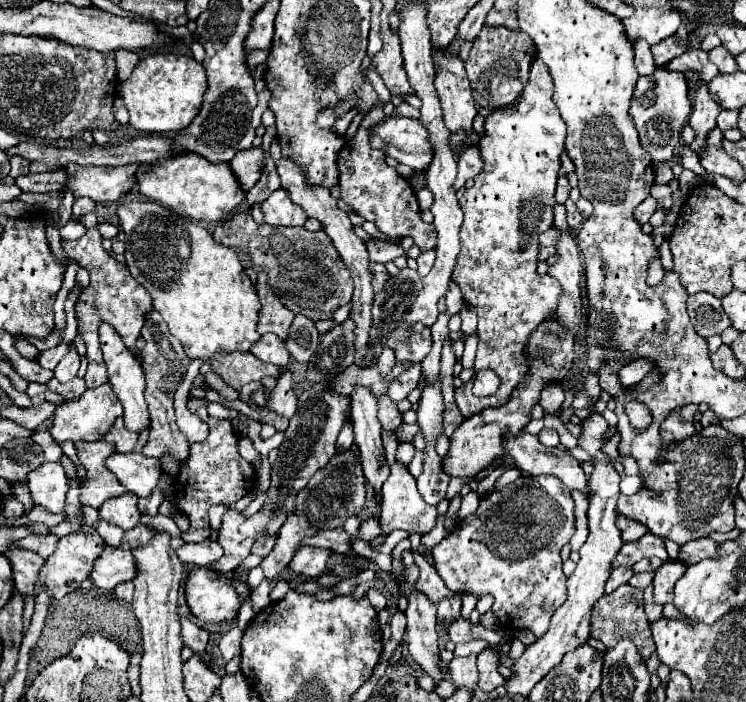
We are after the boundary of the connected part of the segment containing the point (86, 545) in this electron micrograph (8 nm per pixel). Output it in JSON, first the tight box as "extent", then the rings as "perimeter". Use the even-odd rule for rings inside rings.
{"extent":[36,525,106,599],"perimeter":[[[82,525],[80,533],[70,533],[70,535],[62,537],[58,541],[56,551],[46,559],[46,563],[44,563],[42,571],[40,571],[40,577],[38,577],[38,583],[36,583],[36,593],[42,587],[46,587],[50,591],[52,599],[60,599],[66,593],[70,593],[74,589],[80,589],[80,583],[90,575],[90,569],[94,567],[94,561],[100,557],[104,545],[106,545],[104,539],[90,525]]]}

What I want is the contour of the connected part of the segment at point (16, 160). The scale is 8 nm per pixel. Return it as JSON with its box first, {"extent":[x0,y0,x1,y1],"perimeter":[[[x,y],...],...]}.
{"extent":[10,155,28,177],"perimeter":[[[12,155],[10,157],[10,165],[12,165],[12,169],[10,169],[10,177],[20,177],[20,175],[26,175],[28,173],[28,159],[24,159],[24,157],[20,157],[20,155]]]}

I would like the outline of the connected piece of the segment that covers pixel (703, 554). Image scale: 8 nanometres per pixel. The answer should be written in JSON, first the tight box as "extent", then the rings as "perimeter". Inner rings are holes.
{"extent":[674,539,716,565],"perimeter":[[[696,539],[696,541],[690,541],[686,545],[680,547],[680,553],[674,561],[684,561],[688,565],[696,565],[704,559],[710,559],[710,557],[716,557],[716,543],[712,539]]]}

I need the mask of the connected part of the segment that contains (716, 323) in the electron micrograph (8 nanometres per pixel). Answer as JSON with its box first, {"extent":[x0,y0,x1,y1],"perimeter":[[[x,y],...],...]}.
{"extent":[686,293,730,337],"perimeter":[[[696,293],[688,297],[686,305],[688,305],[690,323],[694,325],[700,337],[722,333],[730,325],[730,319],[722,309],[722,301],[712,293]]]}

